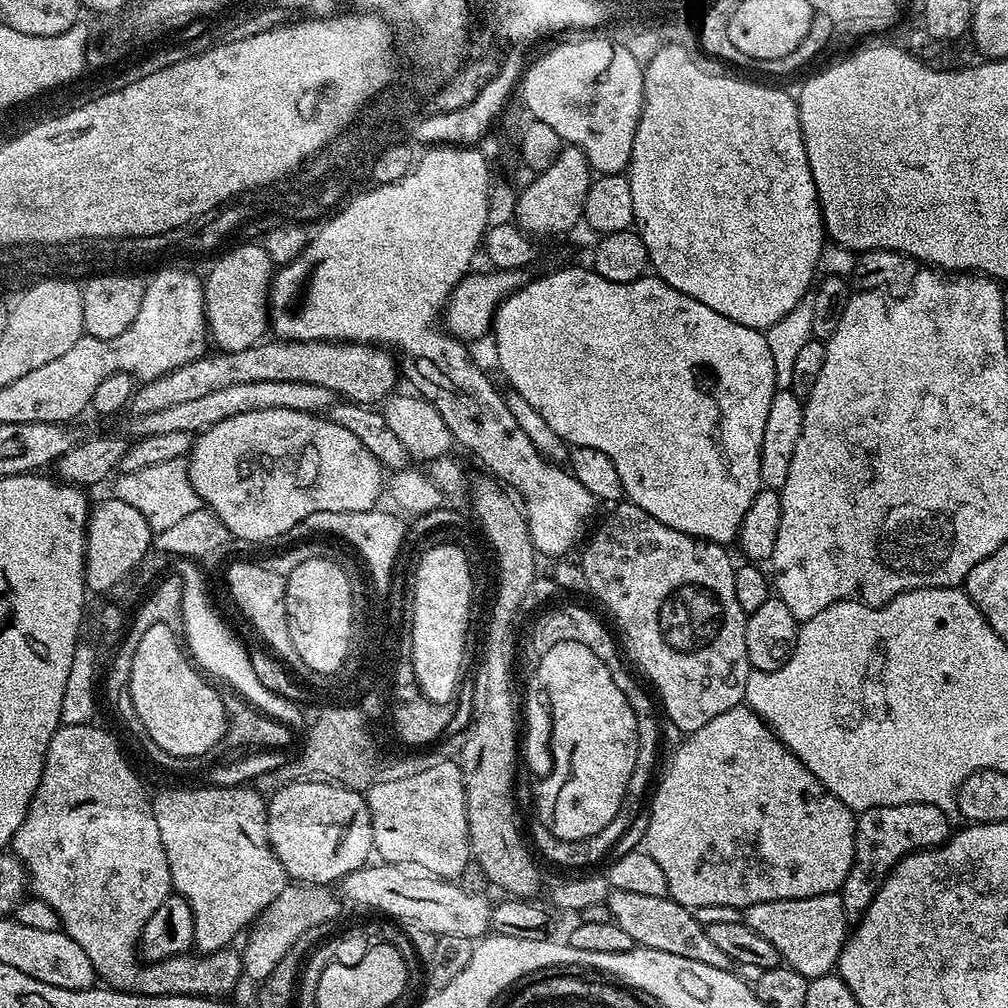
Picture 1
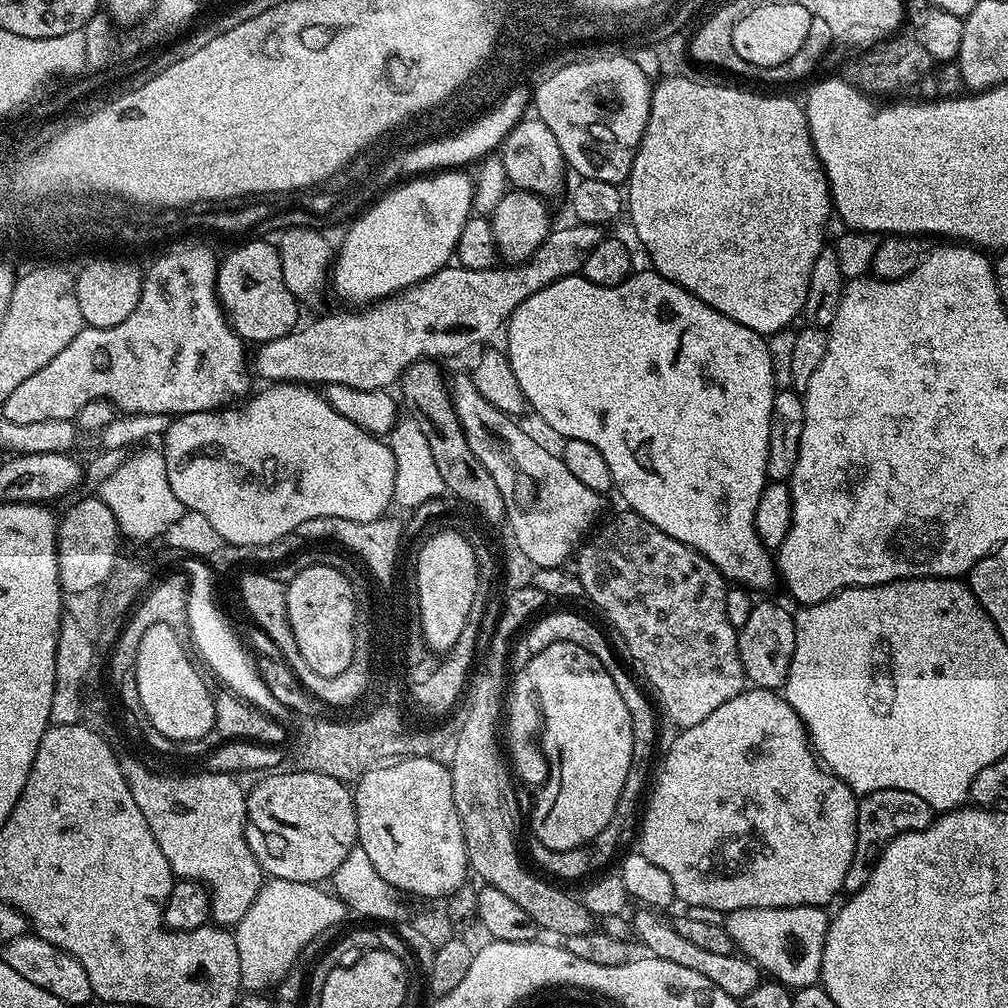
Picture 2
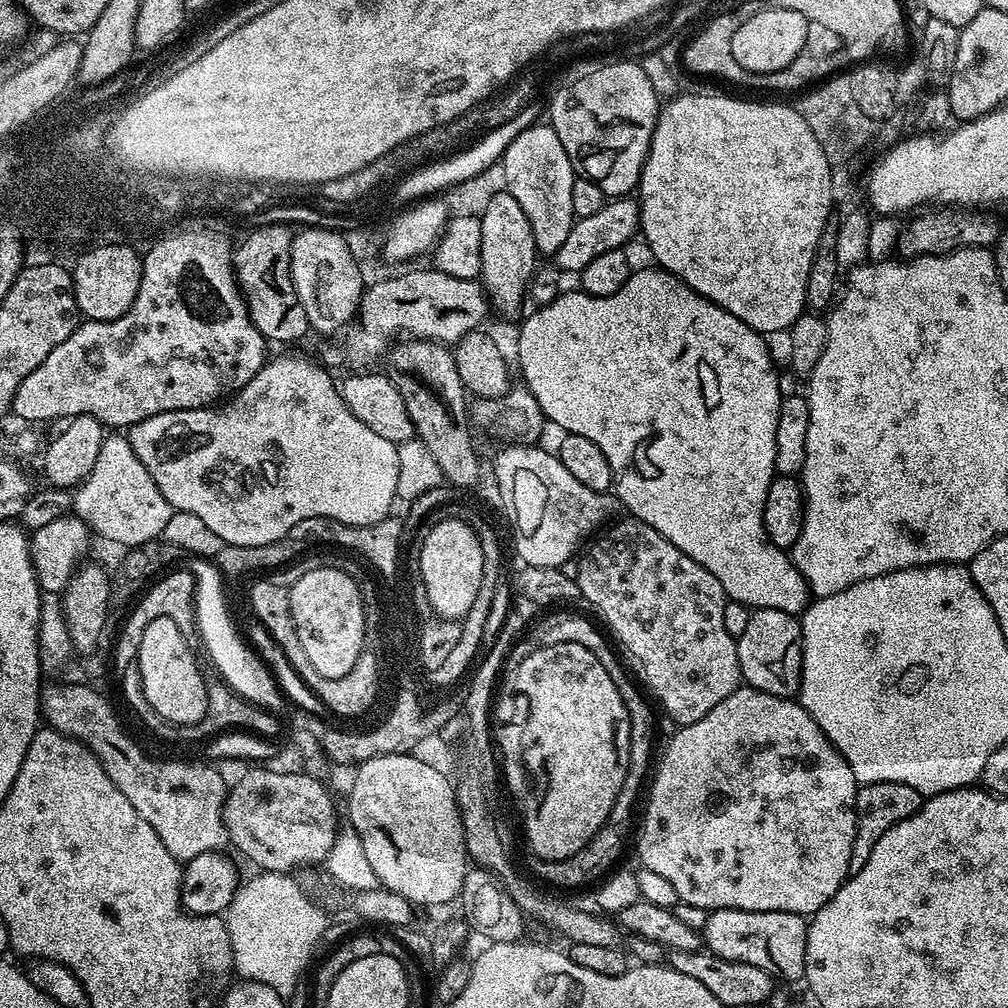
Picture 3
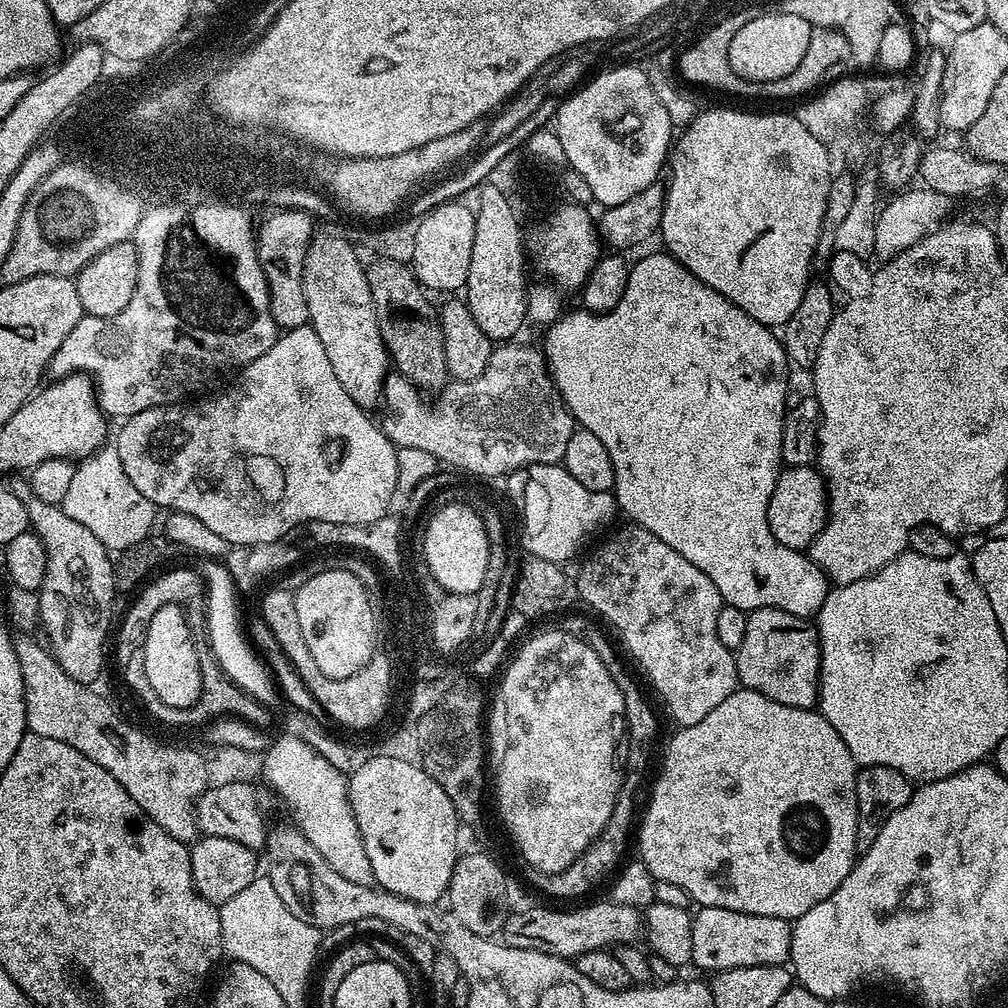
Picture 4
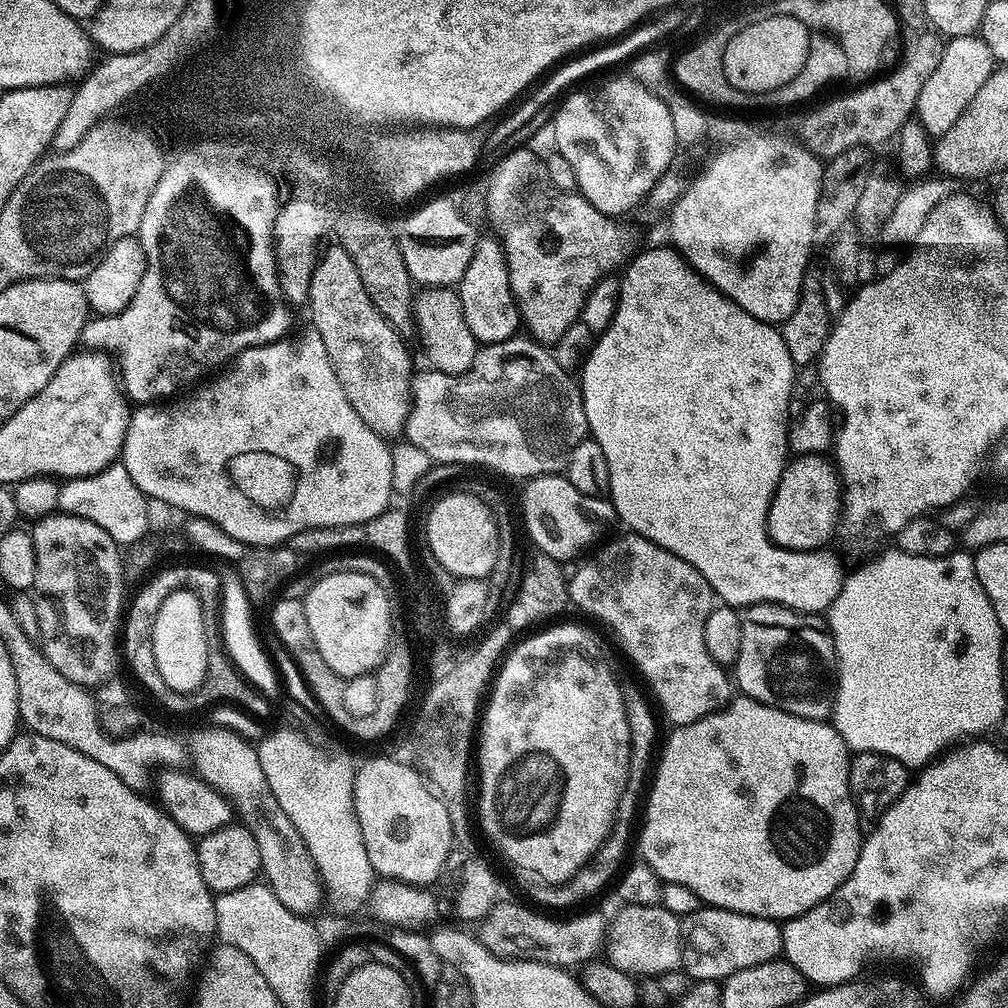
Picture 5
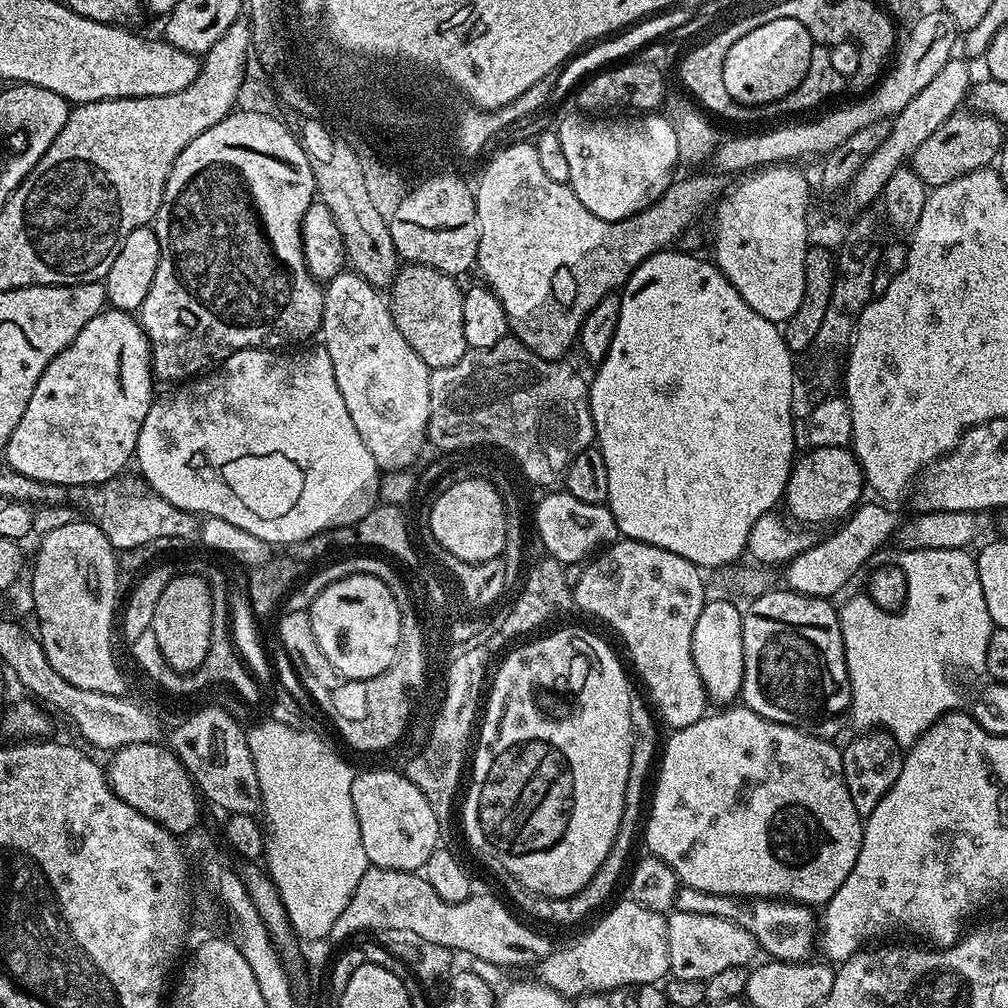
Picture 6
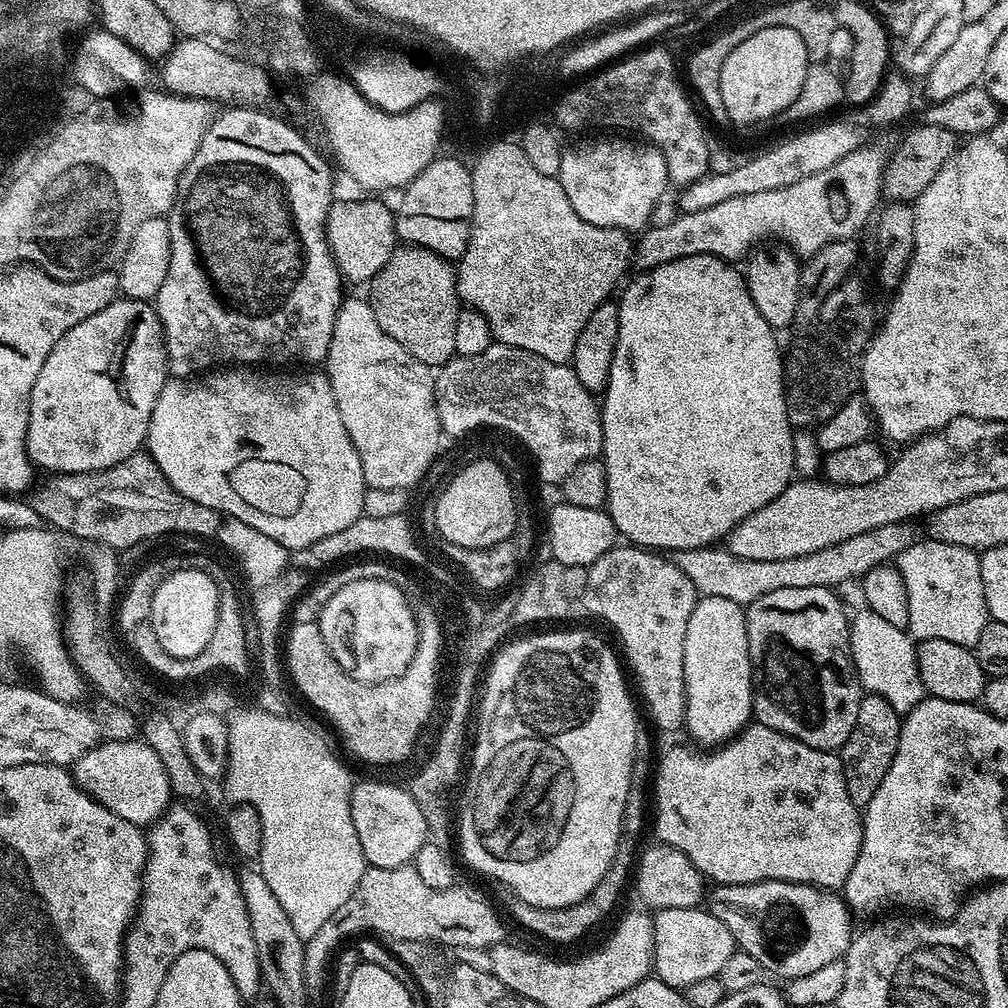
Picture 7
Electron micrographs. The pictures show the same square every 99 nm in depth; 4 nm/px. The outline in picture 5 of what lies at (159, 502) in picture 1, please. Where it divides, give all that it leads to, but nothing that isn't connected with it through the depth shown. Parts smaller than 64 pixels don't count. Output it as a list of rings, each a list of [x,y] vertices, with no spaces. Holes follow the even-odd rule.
[[[122,462],[111,464],[93,476],[77,476],[60,484],[58,509],[66,515],[89,519],[102,527],[110,538],[119,546],[127,546],[135,540],[141,540],[149,531],[148,528],[149,497],[130,478],[126,466]]]

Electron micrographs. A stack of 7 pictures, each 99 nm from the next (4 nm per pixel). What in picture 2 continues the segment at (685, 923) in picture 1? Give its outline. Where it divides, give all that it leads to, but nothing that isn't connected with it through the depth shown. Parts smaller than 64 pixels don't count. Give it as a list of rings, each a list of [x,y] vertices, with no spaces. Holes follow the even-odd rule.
[[[640,910],[636,916],[636,936],[649,948],[647,951],[651,955],[666,962],[678,962],[678,966],[686,966],[690,970],[698,970],[698,974],[702,974],[702,978],[709,980],[718,990],[737,998],[749,996],[760,985],[762,970],[747,956],[743,954],[731,956],[731,951],[728,950],[715,952],[702,946],[694,946],[694,942],[686,942],[675,932],[671,923],[660,916],[663,915],[652,910]]]

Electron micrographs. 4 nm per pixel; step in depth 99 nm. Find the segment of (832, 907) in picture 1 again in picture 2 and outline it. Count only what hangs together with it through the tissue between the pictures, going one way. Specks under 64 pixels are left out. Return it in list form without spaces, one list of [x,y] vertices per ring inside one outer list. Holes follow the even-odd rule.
[[[803,904],[793,908],[739,908],[727,913],[722,928],[727,939],[755,962],[773,981],[789,989],[811,988],[820,978],[820,952],[830,916],[823,907]]]

